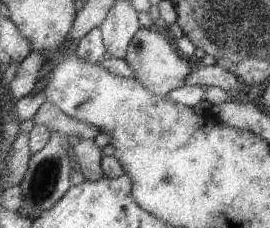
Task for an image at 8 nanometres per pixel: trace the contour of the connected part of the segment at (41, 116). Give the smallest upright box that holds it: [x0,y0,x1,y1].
[33,102,99,140]

